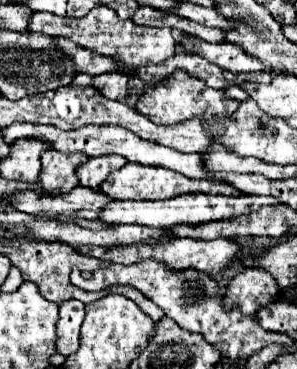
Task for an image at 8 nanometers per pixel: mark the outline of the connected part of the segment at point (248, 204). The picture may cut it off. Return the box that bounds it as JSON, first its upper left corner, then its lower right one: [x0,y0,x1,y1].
[98,196,262,228]

